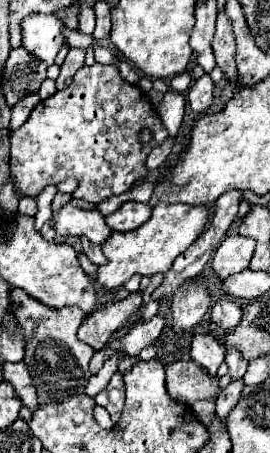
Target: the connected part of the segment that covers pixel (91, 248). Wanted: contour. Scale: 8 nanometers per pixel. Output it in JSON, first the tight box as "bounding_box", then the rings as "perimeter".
{"bounding_box":[82,239,106,265],"perimeter":[[[82,239],[82,245],[84,245],[84,253],[88,255],[88,259],[94,263],[94,265],[104,265],[106,263],[106,257],[102,253],[102,247],[90,243],[88,239]]]}

